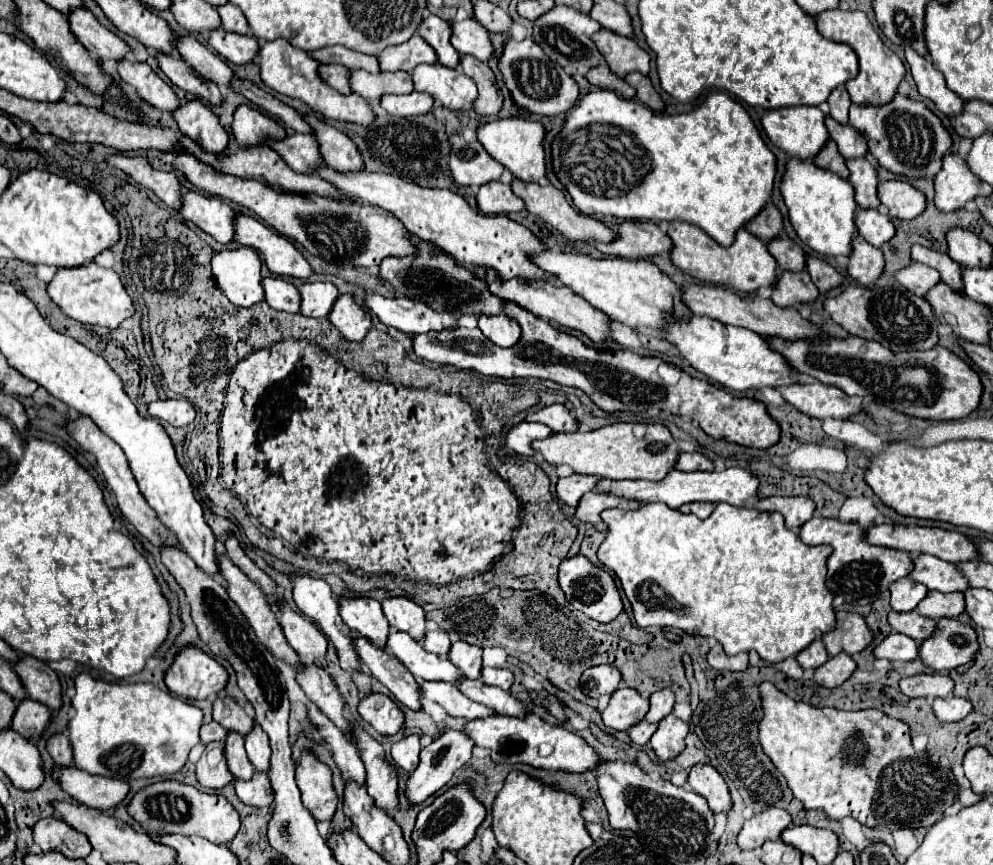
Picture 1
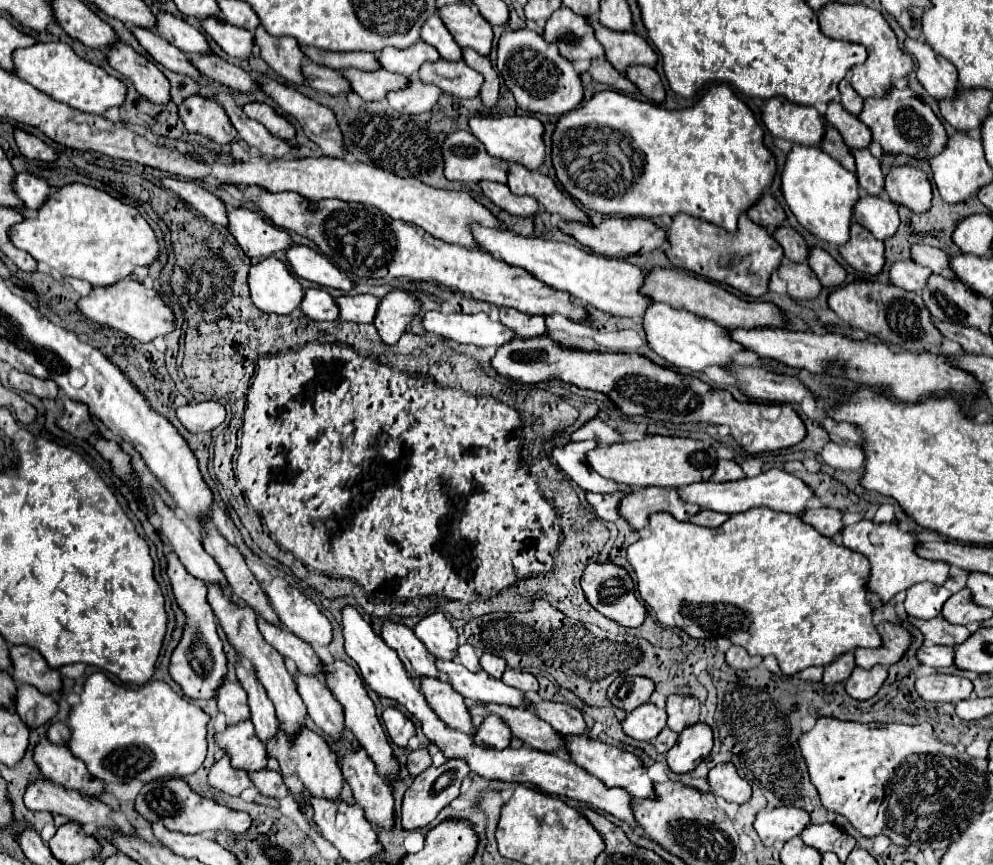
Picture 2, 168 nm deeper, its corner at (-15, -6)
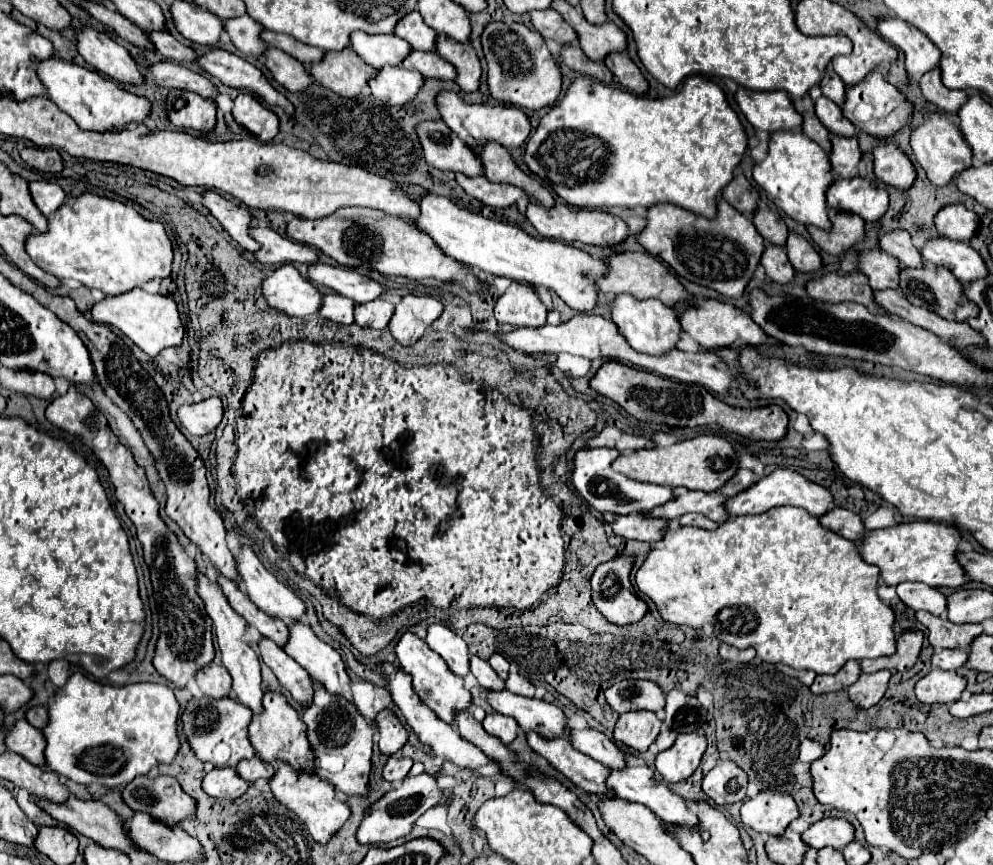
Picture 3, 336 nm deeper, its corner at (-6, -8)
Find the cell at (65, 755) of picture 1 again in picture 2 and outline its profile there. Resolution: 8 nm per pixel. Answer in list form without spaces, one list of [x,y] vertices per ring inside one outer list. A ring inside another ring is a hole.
[[[54,721],[50,727],[48,727],[48,739],[52,743],[58,743],[58,745],[66,745],[68,737],[70,737],[70,729],[66,723],[60,723],[60,721]]]

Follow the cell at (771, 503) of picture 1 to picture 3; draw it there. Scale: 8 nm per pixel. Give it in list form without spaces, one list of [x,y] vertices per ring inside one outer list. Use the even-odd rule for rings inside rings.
[[[833,507],[825,515],[821,515],[819,523],[825,529],[835,531],[837,535],[841,535],[841,537],[845,537],[849,541],[857,541],[865,531],[863,521],[861,521],[861,517],[857,513],[847,511],[847,509],[839,509],[839,507]]]

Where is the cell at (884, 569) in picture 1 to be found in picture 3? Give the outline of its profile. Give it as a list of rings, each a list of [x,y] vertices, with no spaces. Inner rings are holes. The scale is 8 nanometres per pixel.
[[[929,521],[901,523],[885,529],[863,533],[857,541],[857,551],[863,561],[879,567],[879,581],[883,585],[899,585],[903,581],[921,581],[929,587],[961,587],[965,573],[955,559],[961,535],[955,527]]]

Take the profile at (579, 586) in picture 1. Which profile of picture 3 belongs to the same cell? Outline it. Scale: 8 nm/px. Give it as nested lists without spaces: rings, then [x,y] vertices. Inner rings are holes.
[[[615,557],[607,563],[601,563],[593,575],[591,575],[591,601],[593,607],[599,609],[599,613],[615,625],[631,625],[643,619],[643,615],[647,613],[647,605],[645,601],[635,593],[631,581],[629,581],[629,571],[631,571],[633,559],[631,557]]]

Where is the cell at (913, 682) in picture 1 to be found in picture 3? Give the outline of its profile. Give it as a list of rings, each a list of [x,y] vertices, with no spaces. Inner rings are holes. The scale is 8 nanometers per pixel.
[[[933,669],[915,685],[915,695],[921,703],[953,703],[961,697],[967,681],[955,671]]]

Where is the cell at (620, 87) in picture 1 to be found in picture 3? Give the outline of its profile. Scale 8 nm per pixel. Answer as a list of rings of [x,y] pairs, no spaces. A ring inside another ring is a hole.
[[[573,43],[569,47],[563,47],[561,55],[563,55],[563,61],[565,61],[565,65],[569,69],[573,69],[573,71],[577,71],[581,75],[593,77],[597,81],[603,81],[603,83],[611,83],[613,81],[613,73],[603,63],[591,61],[577,43]]]

